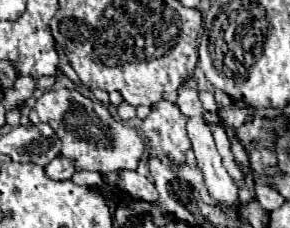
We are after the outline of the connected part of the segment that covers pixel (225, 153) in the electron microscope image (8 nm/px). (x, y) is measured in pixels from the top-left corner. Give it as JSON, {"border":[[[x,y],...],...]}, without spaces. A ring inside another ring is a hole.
{"border":[[[213,122],[211,126],[213,126],[213,130],[211,130],[211,132],[213,132],[213,136],[215,136],[217,150],[219,150],[221,158],[223,158],[223,166],[227,168],[229,176],[231,176],[231,178],[235,178],[235,182],[239,182],[239,180],[243,178],[243,174],[241,174],[241,170],[237,168],[237,164],[233,162],[233,152],[231,152],[229,138],[227,138],[227,134],[225,134],[225,130],[221,128],[221,124],[219,124],[219,122]]]}

